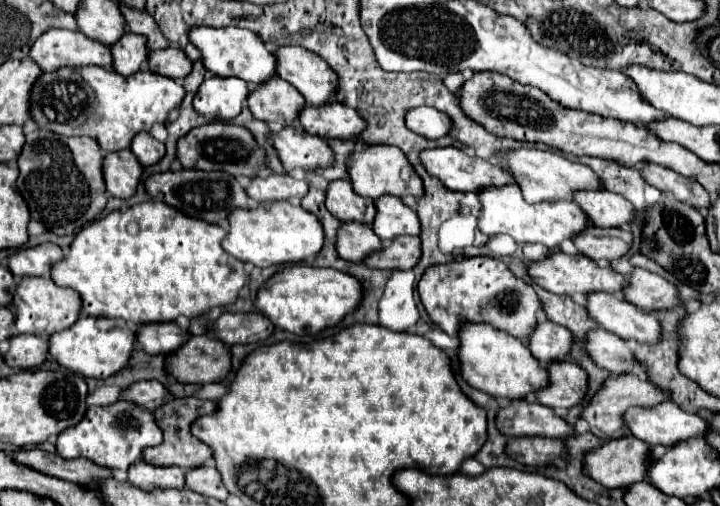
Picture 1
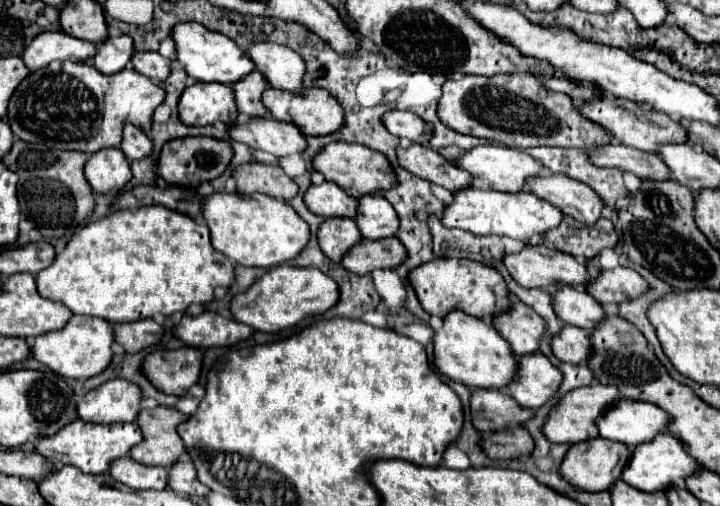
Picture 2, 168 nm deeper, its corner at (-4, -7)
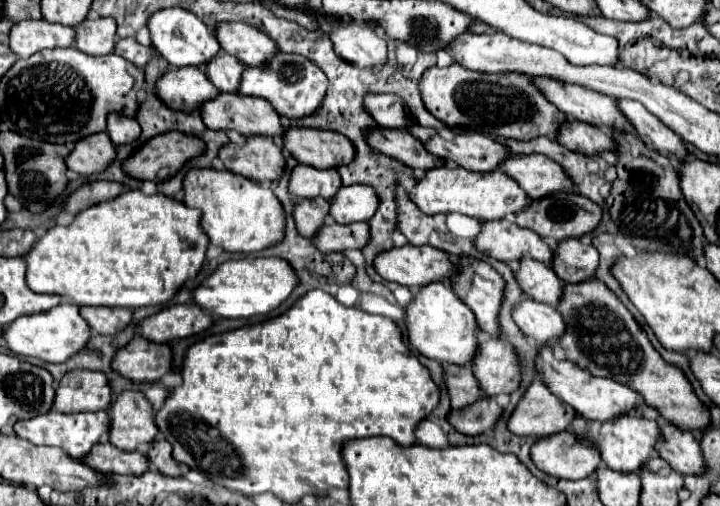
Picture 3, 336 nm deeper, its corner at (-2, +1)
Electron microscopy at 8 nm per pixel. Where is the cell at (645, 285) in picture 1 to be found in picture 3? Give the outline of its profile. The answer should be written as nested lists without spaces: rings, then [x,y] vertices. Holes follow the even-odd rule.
[[[568,237],[558,243],[552,255],[552,269],[564,283],[580,283],[592,279],[598,267],[598,251],[594,245]]]

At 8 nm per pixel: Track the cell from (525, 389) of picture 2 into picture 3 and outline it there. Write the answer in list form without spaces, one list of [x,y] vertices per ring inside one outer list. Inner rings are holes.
[[[488,339],[478,343],[476,357],[472,359],[472,371],[486,395],[512,393],[520,385],[520,365],[516,351],[510,343],[500,339]]]

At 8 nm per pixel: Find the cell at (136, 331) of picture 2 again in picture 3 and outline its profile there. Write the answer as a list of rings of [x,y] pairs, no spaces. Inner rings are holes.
[[[80,307],[82,319],[92,333],[114,335],[132,321],[132,311],[120,307]]]

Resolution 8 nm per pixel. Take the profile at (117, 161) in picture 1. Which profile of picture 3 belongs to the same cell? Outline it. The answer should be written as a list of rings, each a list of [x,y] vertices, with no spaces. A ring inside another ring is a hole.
[[[94,133],[74,143],[74,149],[66,157],[68,169],[78,175],[98,175],[114,161],[114,145],[108,141],[108,133]]]

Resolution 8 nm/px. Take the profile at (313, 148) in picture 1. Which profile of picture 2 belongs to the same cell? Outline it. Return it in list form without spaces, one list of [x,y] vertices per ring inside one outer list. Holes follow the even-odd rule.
[[[254,117],[248,125],[234,123],[230,129],[232,139],[250,145],[252,149],[260,149],[272,153],[276,157],[286,157],[292,153],[302,153],[308,143],[306,135],[296,129],[296,125],[286,125],[284,121],[276,121],[270,117]]]

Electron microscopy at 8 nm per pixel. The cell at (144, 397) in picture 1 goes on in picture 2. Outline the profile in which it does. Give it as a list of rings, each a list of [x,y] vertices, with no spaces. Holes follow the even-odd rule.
[[[112,379],[90,391],[78,403],[80,419],[92,423],[118,423],[130,421],[134,423],[140,413],[142,389],[126,379]]]

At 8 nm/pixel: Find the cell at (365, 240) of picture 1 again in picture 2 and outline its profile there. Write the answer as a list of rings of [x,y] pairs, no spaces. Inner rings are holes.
[[[326,219],[318,231],[318,243],[334,263],[340,263],[348,249],[360,241],[362,235],[354,219]]]

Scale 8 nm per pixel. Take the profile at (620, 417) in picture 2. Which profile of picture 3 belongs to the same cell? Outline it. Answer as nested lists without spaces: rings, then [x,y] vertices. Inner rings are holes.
[[[546,343],[538,349],[534,367],[542,375],[542,381],[548,385],[548,389],[556,397],[560,397],[566,405],[574,407],[586,419],[596,419],[596,421],[612,419],[612,417],[628,413],[630,409],[634,409],[636,405],[642,403],[640,393],[636,393],[634,389],[628,389],[626,385],[620,385],[618,381],[612,381],[606,377],[594,377],[586,369],[578,367],[576,363],[572,363],[568,359],[556,359],[552,343]]]

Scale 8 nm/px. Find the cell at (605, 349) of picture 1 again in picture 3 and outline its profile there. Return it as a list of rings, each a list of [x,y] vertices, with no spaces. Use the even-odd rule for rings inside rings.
[[[532,299],[522,301],[512,309],[512,319],[522,329],[522,333],[536,343],[554,343],[560,333],[564,333],[564,321],[552,305],[538,303]]]

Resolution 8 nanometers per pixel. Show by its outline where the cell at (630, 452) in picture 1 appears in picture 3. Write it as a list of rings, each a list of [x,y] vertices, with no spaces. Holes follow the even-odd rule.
[[[570,431],[536,439],[530,449],[530,459],[544,473],[574,481],[592,475],[598,467],[596,449],[580,443]]]

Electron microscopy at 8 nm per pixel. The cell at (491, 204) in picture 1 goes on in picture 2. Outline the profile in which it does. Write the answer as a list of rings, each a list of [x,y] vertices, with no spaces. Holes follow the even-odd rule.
[[[468,187],[454,195],[454,201],[444,209],[442,223],[446,227],[460,227],[472,235],[502,235],[524,243],[530,243],[534,235],[544,235],[558,227],[562,221],[562,211],[548,201],[536,197],[534,193],[502,193],[502,191],[480,191]]]

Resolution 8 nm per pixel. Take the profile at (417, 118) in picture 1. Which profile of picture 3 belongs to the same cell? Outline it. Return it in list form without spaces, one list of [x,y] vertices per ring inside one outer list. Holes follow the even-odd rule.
[[[366,93],[364,95],[364,111],[374,117],[380,127],[390,129],[408,129],[408,117],[404,113],[402,99],[396,95],[380,95]]]

